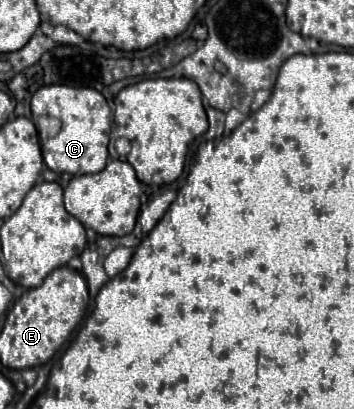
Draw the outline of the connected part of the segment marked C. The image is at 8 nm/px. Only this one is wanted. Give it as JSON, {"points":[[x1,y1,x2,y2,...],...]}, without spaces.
{"points":[[46,85,32,97,32,121,40,117,56,117,62,123,58,135,42,139,44,163,56,173,84,175,98,173,108,163,108,133,112,127,112,111,102,93,90,87,68,87,68,85]]}

